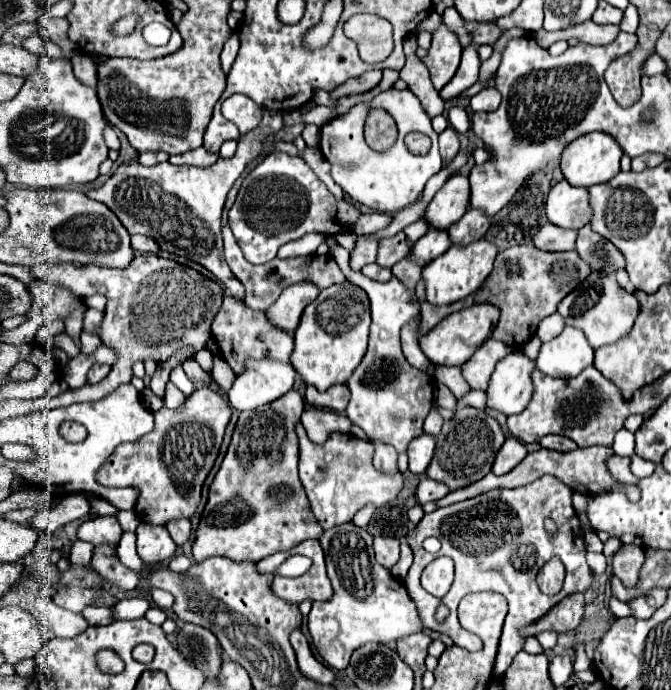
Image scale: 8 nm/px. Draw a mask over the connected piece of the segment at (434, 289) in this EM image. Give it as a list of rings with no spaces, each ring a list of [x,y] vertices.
[[[480,239],[480,241],[474,241],[466,247],[452,245],[446,253],[442,253],[434,261],[430,261],[422,269],[422,279],[424,279],[428,303],[432,303],[432,305],[450,305],[454,301],[460,301],[464,297],[468,297],[470,293],[478,291],[482,287],[484,279],[488,277],[488,273],[492,271],[492,263],[494,263],[496,253],[498,253],[498,249],[496,249],[494,243],[490,243],[486,239]]]

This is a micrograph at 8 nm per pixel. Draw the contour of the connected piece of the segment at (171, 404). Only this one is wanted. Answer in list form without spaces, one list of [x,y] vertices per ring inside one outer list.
[[[168,383],[166,385],[166,397],[164,397],[164,405],[168,409],[178,409],[182,403],[186,401],[186,395],[174,385],[174,383]]]

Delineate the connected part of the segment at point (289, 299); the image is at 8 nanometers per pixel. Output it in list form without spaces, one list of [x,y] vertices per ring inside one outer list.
[[[296,283],[278,297],[278,301],[266,311],[266,315],[274,327],[282,327],[284,331],[294,333],[304,307],[316,297],[318,289],[312,283]]]

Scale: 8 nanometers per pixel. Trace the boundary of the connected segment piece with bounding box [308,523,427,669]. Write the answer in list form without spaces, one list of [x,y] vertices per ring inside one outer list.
[[[344,523],[324,531],[318,541],[326,555],[334,597],[330,601],[312,603],[308,631],[316,651],[330,667],[346,669],[352,651],[368,641],[390,643],[410,633],[427,631],[420,623],[420,615],[404,583],[398,581],[390,569],[384,569],[380,563],[376,563],[372,535],[366,529],[360,529],[354,523]]]

